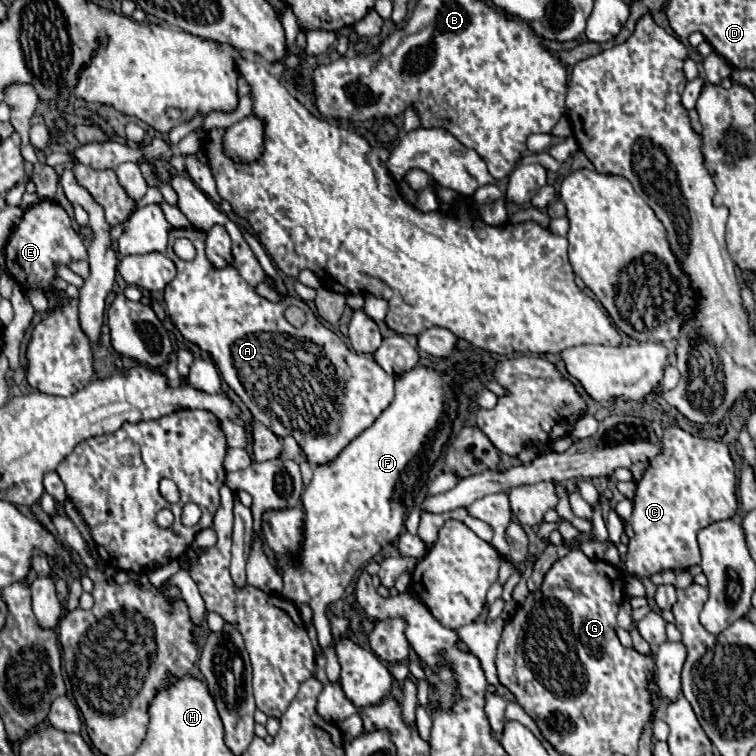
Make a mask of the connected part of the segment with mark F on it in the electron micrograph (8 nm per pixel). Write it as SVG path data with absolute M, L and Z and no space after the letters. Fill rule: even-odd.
M417 366L395 380L395 400L383 410L383 414L371 424L371 428L363 430L331 464L315 466L313 480L305 488L301 502L303 502L303 544L297 554L293 556L275 556L275 568L283 576L283 598L291 600L295 606L309 604L315 612L315 630L319 636L319 644L325 652L329 642L333 640L329 622L325 618L325 610L331 602L339 600L345 594L355 572L369 562L383 544L389 544L399 536L403 530L403 518L409 508L413 506L413 494L417 484L425 484L427 474L433 462L439 458L449 432L451 420L455 418L457 404L451 384L455 382L457 374L439 374L425 366Z

